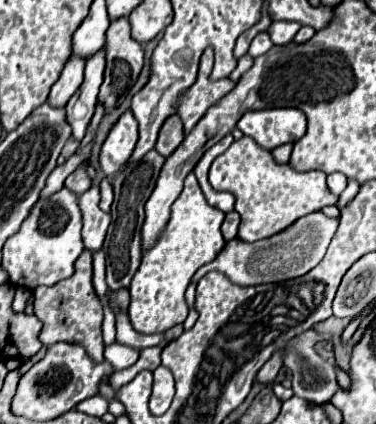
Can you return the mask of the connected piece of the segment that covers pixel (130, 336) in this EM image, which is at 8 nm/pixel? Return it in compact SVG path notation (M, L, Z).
M116 311L116 341L128 347L136 347L136 349L152 346L164 348L167 344L163 334L140 335L136 333L130 325L128 315L122 311Z

